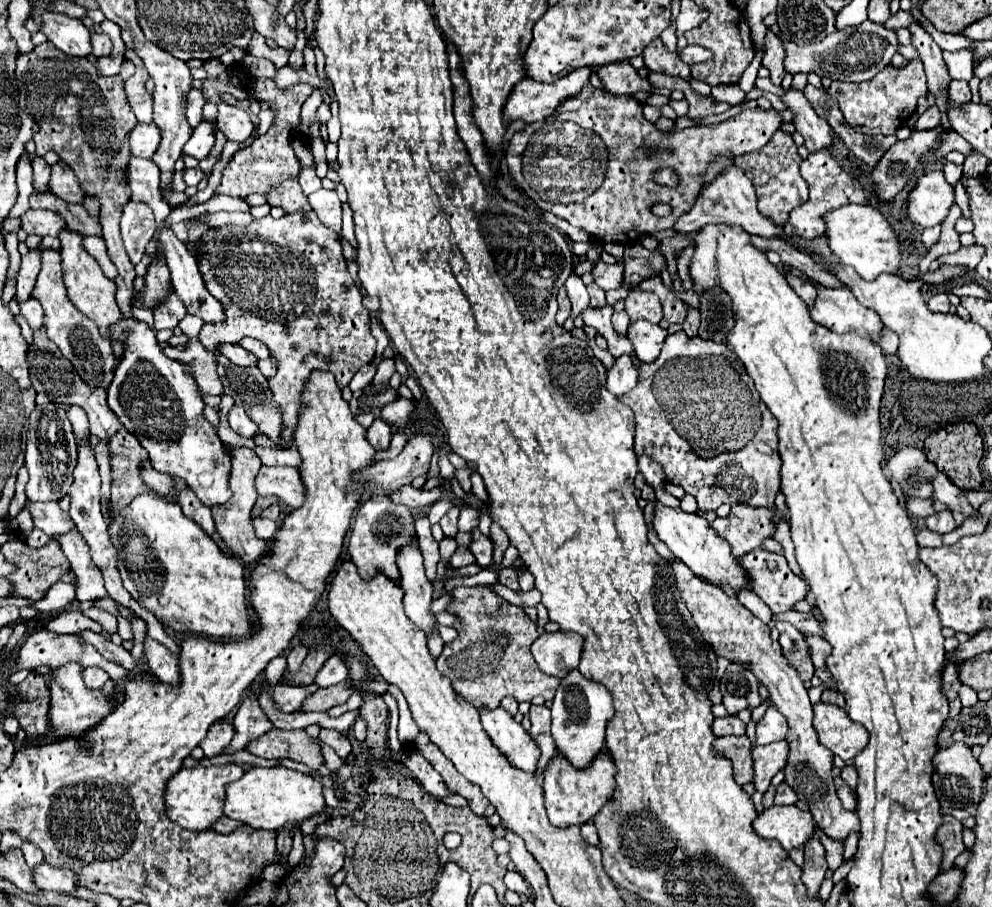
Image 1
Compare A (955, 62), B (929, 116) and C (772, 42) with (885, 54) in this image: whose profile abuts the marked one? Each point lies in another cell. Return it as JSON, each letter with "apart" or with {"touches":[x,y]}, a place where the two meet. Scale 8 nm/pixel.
{"A":"apart","B":"apart","C":{"touches":[783,58]}}

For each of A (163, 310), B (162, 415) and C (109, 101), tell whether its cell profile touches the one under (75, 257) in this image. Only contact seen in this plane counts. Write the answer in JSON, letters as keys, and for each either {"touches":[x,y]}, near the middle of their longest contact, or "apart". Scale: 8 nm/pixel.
{"A":"apart","B":{"touches":[113,326]},"C":{"touches":[116,299]}}

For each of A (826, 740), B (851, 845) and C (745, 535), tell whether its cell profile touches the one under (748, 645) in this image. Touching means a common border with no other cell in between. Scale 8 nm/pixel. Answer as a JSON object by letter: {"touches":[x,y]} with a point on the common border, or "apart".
{"A":{"touches":[816,733]},"B":{"touches":[849,833]},"C":"apart"}

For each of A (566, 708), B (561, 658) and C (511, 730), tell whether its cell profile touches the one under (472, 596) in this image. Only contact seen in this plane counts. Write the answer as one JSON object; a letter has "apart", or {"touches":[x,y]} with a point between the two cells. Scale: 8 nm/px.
{"A":{"touches":[556,689]},"B":{"touches":[538,665]},"C":{"touches":[488,707]}}

